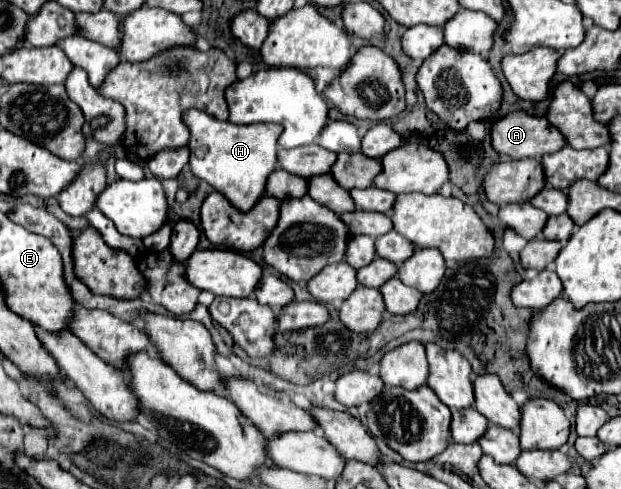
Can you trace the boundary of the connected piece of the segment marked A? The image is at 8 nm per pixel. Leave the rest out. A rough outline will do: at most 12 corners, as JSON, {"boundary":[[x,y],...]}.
{"boundary":[[525,110],[493,120],[493,148],[539,160],[565,146],[545,116]]}

